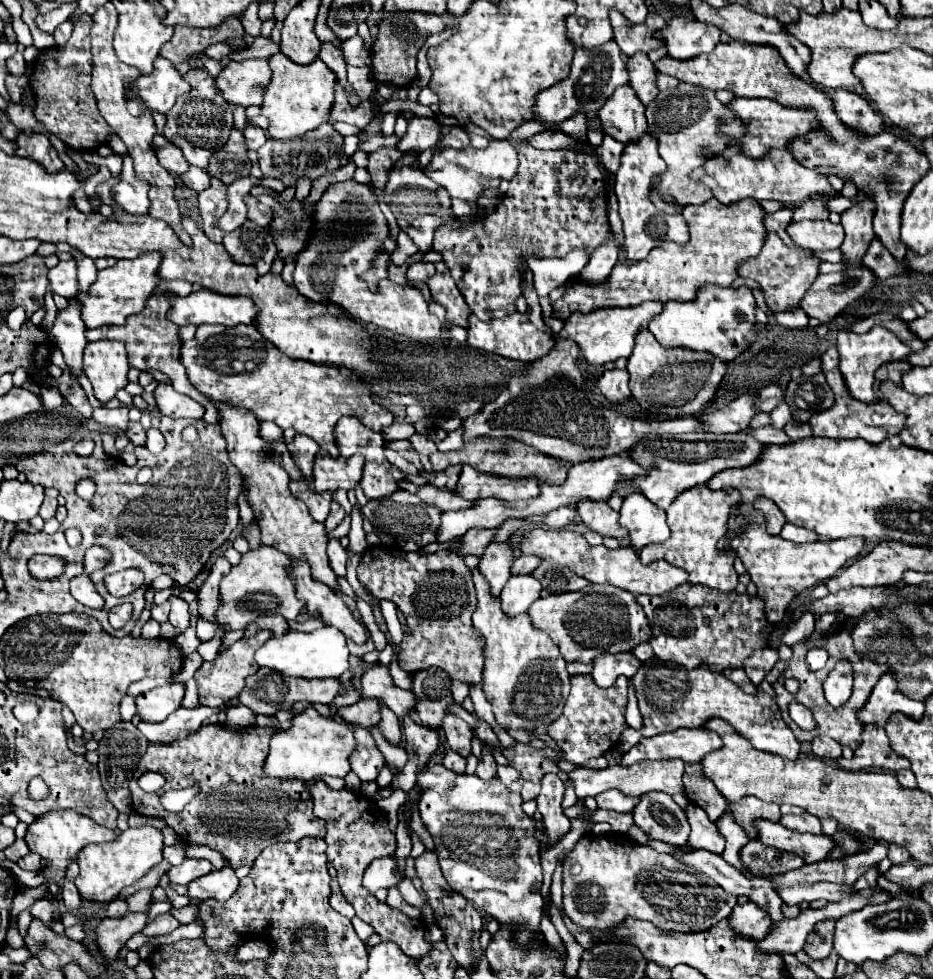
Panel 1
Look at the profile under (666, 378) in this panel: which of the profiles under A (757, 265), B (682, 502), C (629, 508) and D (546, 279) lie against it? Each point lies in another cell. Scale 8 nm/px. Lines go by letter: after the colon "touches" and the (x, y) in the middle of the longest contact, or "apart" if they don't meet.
A: apart
B: apart
C: apart
D: apart

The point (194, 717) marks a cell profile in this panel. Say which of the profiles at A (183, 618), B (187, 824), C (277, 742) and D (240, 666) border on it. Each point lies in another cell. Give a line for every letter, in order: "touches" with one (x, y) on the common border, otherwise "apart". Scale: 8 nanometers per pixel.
A: apart
B: touches (177, 739)
C: apart
D: touches (210, 706)

